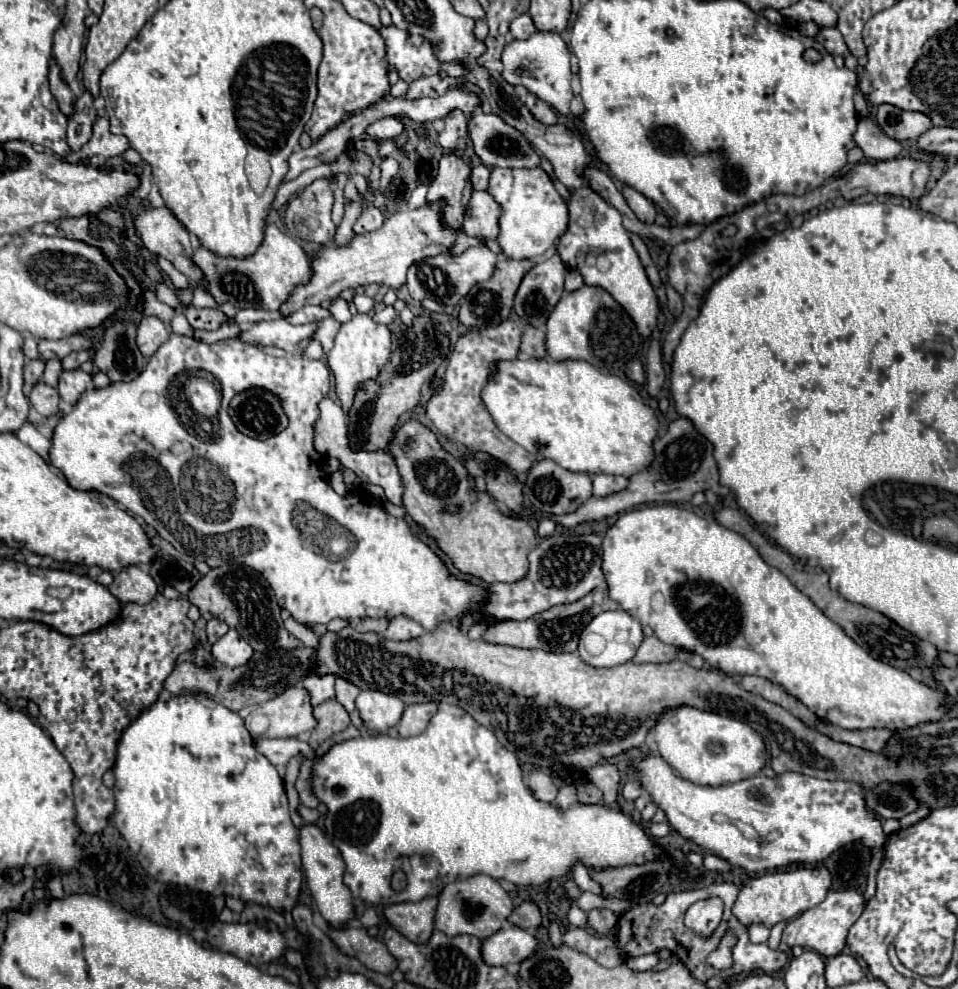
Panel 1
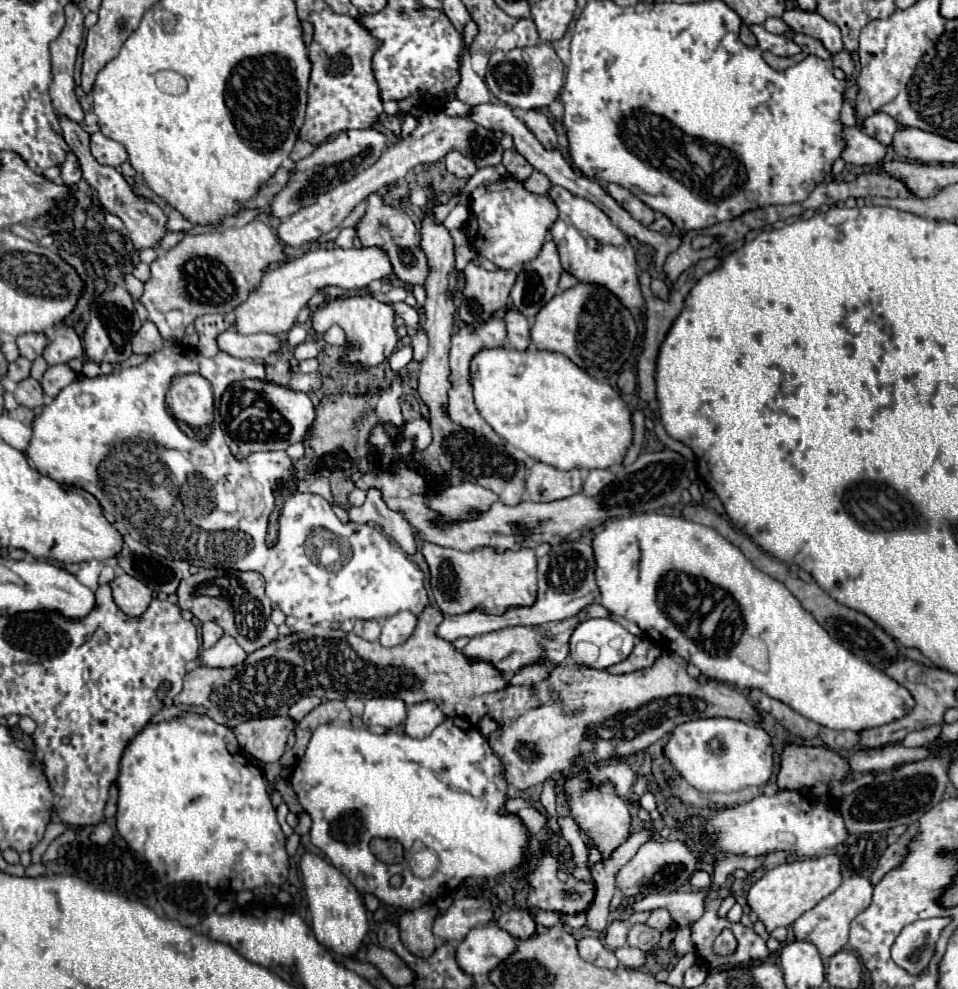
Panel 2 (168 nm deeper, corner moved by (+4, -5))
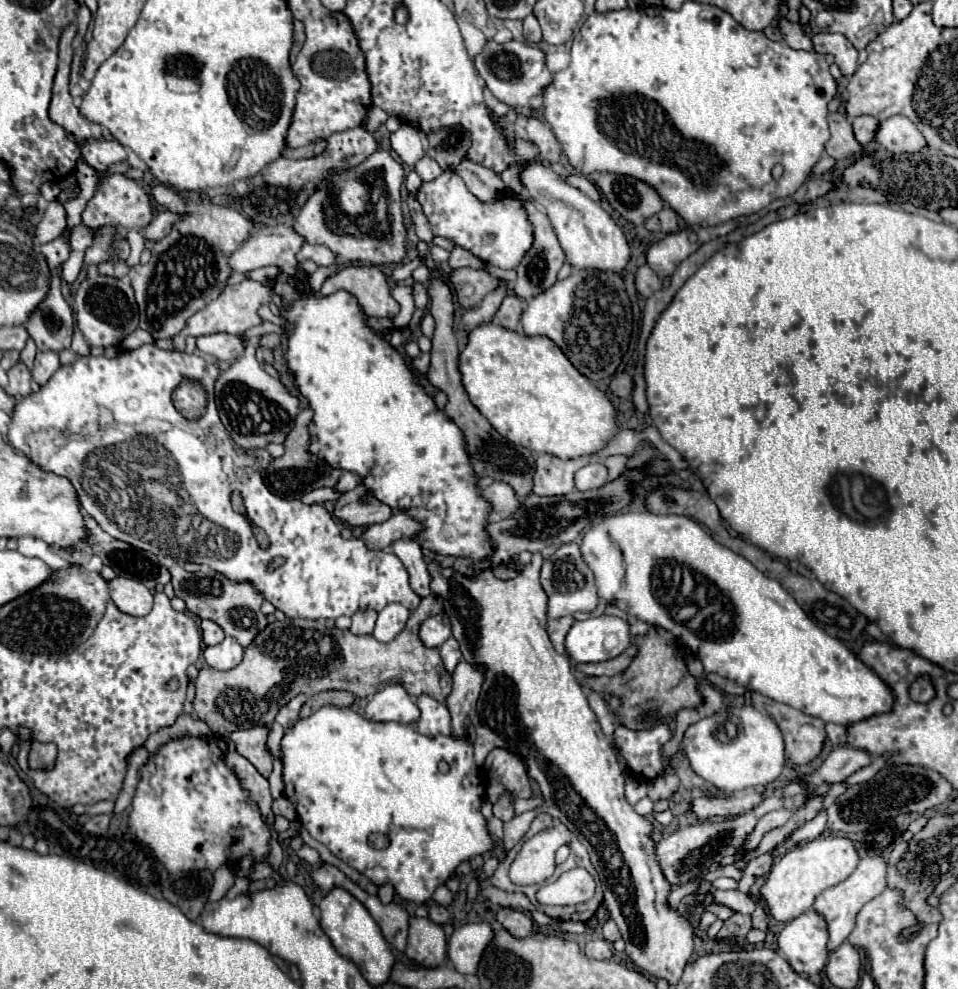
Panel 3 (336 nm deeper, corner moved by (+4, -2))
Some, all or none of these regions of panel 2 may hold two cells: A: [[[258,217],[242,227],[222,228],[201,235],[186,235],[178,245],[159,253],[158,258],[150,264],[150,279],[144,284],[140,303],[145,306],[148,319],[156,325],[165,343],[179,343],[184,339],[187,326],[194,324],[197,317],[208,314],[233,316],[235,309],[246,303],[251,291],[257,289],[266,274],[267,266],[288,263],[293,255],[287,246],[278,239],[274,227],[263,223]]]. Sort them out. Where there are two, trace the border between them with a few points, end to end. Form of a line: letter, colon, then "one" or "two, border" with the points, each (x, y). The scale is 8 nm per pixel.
A: one

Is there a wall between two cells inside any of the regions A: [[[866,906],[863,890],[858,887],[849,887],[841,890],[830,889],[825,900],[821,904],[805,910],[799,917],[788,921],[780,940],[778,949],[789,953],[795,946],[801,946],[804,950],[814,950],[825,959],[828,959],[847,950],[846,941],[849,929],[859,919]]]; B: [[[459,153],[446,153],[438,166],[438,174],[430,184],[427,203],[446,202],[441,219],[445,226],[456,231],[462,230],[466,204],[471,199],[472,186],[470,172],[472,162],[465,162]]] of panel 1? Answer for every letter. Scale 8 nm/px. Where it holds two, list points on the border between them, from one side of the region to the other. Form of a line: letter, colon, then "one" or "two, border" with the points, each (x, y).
A: one
B: one

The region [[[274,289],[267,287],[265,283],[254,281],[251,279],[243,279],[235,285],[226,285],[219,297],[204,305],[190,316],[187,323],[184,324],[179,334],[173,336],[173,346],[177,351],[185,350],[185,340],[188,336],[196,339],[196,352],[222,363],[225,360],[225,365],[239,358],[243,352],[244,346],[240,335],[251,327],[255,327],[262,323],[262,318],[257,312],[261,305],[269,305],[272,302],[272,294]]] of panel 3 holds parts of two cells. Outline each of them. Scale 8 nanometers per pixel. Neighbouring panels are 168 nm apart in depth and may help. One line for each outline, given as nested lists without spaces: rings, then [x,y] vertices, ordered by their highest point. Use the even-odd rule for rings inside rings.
[[[243,279],[235,285],[226,285],[220,292],[219,297],[216,297],[215,300],[204,305],[204,308],[200,308],[193,316],[190,316],[181,332],[173,336],[172,341],[175,350],[185,350],[185,340],[188,336],[196,339],[198,336],[226,333],[240,337],[251,327],[262,323],[262,318],[257,311],[261,305],[269,305],[272,302],[273,293],[274,289],[272,287],[267,287],[265,283],[251,279]]]
[[[226,333],[211,334],[208,336],[198,336],[196,338],[196,352],[225,365],[239,358],[244,346],[241,338]]]

